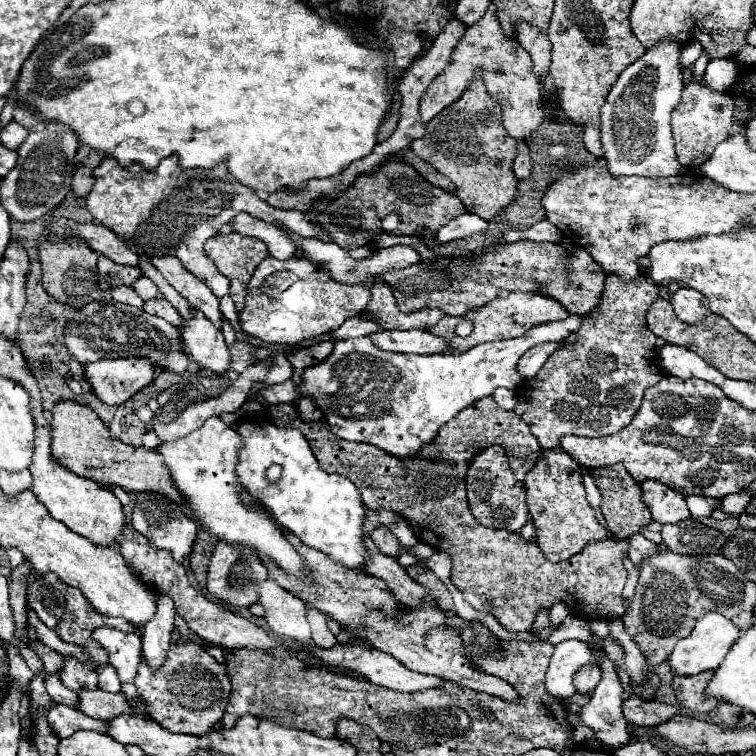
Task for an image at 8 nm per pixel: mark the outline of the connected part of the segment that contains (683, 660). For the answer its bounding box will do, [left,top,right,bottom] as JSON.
[669,613,741,675]

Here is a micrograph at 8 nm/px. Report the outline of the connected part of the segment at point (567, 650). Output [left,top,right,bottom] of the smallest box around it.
[547,641,595,699]

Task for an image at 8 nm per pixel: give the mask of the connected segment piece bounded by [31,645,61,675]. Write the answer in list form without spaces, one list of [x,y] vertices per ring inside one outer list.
[[[33,645],[31,649],[43,659],[43,667],[45,667],[47,673],[59,675],[59,669],[61,669],[61,655],[59,655],[57,651],[53,651],[53,649],[45,647],[45,645],[37,645],[37,647]]]

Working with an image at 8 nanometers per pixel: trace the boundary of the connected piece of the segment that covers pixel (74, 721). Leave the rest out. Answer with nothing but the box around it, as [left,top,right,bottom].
[47,703,107,739]

